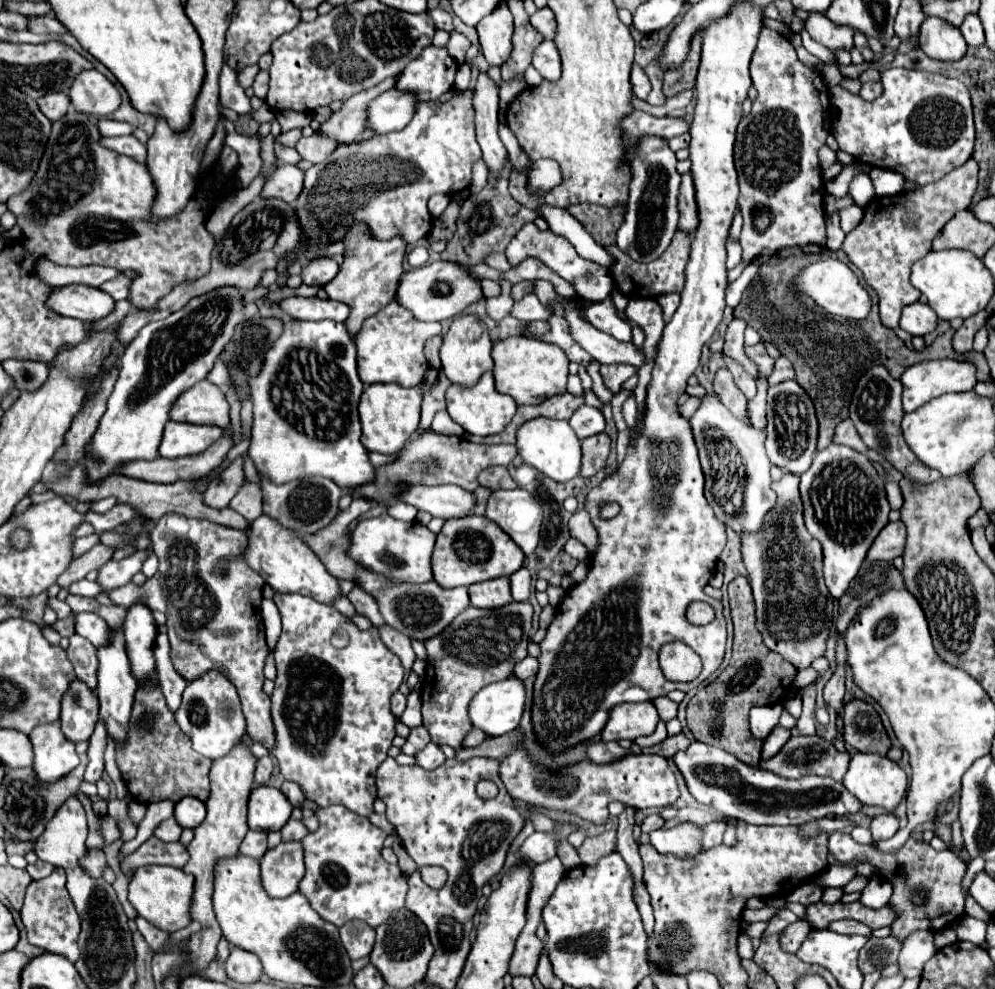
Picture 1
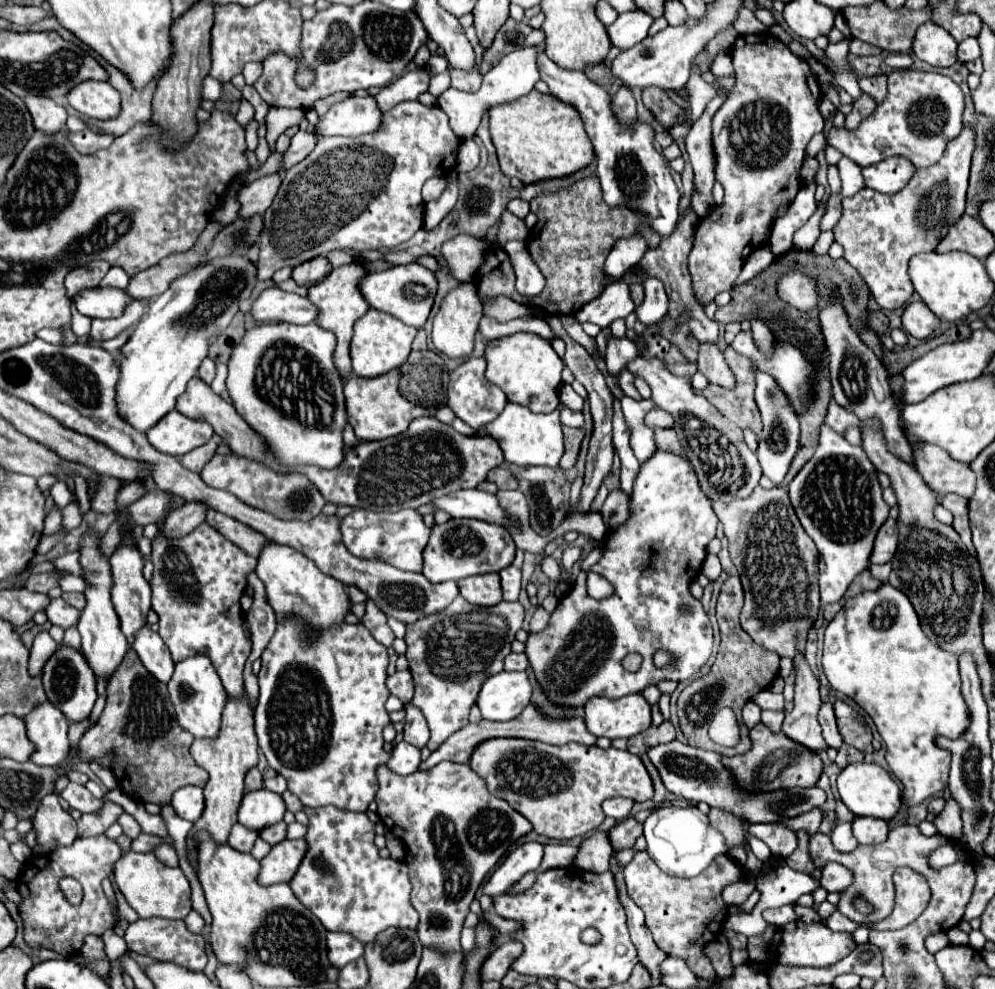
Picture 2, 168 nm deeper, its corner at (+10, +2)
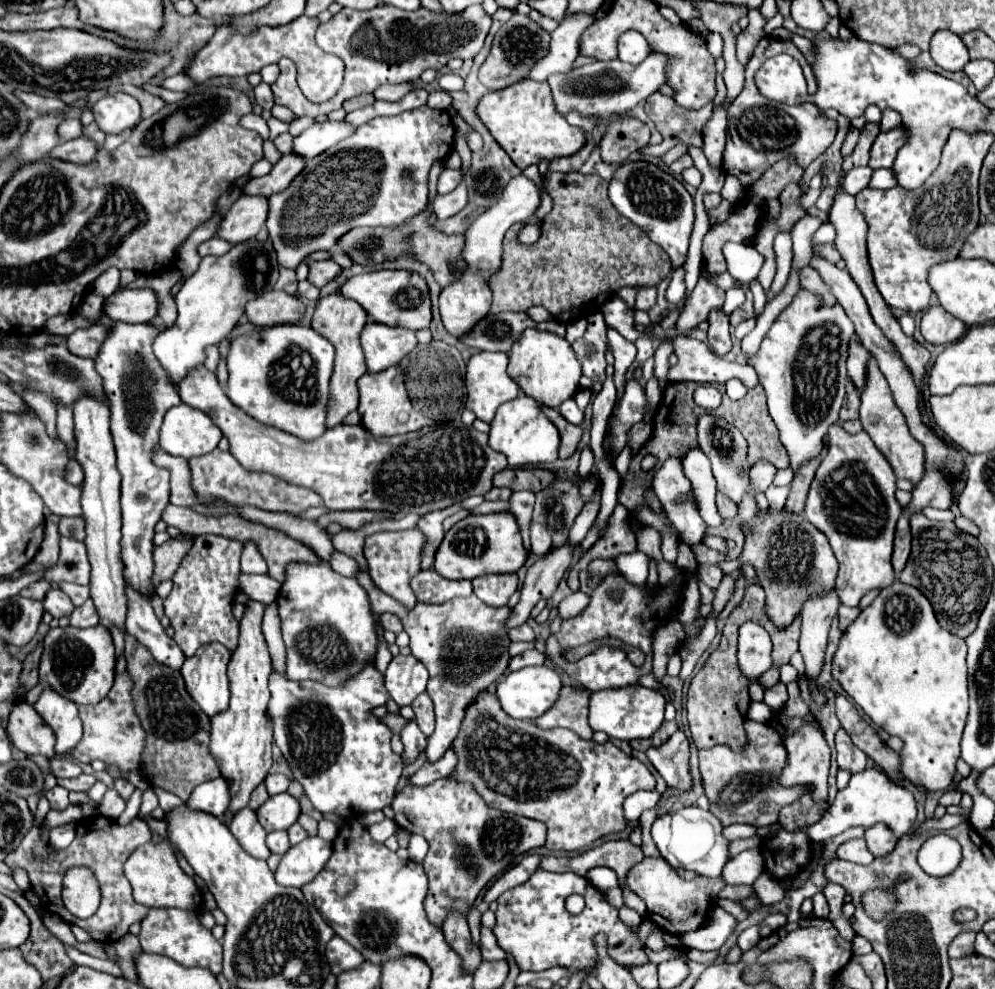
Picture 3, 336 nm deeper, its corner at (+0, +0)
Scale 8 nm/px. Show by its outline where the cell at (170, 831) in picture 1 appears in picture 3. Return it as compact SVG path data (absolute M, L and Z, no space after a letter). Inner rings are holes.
M108 790L106 796L104 796L104 800L98 804L100 814L106 816L106 818L112 818L112 820L118 818L124 812L124 808L126 808L126 802L118 796L116 790Z

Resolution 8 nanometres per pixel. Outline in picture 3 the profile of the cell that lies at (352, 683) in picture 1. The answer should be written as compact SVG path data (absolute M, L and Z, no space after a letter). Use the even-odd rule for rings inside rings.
M368 660L366 666L352 678L348 678L340 686L324 686L318 680L290 680L282 672L272 672L270 676L270 704L268 714L274 724L274 742L284 754L294 780L304 786L306 796L314 804L314 808L322 814L334 812L340 816L356 816L374 810L382 810L390 806L398 780L402 776L402 760L390 748L392 730L372 714L374 708L386 706L390 694L384 688L382 672L376 668L374 660Z

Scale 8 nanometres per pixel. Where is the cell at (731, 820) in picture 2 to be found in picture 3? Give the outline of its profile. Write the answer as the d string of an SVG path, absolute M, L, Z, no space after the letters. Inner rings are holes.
M746 720L748 746L742 752L732 752L726 744L700 750L700 776L704 792L710 800L710 812L714 812L724 826L744 822L756 826L770 826L778 822L778 814L784 806L792 804L804 796L808 786L782 786L778 782L782 770L786 768L788 752L784 748L782 736L768 724L758 724Z

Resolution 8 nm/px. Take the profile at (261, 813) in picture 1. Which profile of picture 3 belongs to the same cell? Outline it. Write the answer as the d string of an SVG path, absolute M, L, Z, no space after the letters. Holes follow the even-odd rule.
M288 792L270 796L258 810L258 822L266 832L274 830L288 830L300 816L300 804Z

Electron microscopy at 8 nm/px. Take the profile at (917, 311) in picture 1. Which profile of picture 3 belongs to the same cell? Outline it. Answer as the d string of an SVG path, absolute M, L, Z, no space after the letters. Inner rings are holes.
M932 306L924 312L920 322L920 332L930 344L952 344L966 330L966 324L952 314L948 314L942 306Z

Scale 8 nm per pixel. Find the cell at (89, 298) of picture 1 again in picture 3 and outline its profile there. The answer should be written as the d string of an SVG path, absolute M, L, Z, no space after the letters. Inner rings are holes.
M120 288L104 300L104 312L112 322L142 324L158 314L158 300L150 288Z

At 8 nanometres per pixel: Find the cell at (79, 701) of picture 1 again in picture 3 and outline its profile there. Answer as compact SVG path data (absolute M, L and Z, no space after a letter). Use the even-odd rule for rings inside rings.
M102 626L86 630L54 628L44 638L40 682L80 706L98 704L100 700L106 698L114 684L114 666L116 658L112 636Z

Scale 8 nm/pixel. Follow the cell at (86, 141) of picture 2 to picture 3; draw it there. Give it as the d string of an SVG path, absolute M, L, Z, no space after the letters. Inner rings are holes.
M80 136L58 144L50 156L60 160L70 160L76 164L86 164L96 156L96 152L98 152L98 144L86 136Z

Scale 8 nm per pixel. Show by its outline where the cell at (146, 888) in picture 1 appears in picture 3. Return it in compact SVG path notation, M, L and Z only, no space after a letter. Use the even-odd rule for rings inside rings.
M168 840L160 844L142 844L136 848L124 864L124 874L134 890L134 900L148 908L180 908L180 910L198 910L202 904L202 894L196 888L194 880L180 868L174 848Z

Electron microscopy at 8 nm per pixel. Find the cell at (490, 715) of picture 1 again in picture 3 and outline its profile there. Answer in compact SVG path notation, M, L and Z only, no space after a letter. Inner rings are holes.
M534 666L506 674L496 686L496 696L500 700L502 710L508 716L518 720L534 720L554 704L558 690L560 690L560 674L548 666Z

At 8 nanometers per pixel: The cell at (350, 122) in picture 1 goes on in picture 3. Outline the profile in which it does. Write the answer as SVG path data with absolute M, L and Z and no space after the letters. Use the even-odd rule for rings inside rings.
M286 154L282 156L270 174L262 176L262 178L252 178L246 186L244 186L244 194L258 194L258 196L266 196L270 198L276 192L282 192L282 188L286 188L290 184L290 180L294 180L294 176L298 176L298 172L302 172L306 164L306 158L300 154Z

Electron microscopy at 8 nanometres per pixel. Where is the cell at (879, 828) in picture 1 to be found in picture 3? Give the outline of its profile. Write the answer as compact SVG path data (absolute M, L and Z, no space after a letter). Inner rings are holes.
M874 824L866 830L864 834L866 838L866 844L868 844L868 850L874 854L874 856L886 856L888 852L894 850L898 838L894 836L894 832L890 828L886 828L886 824Z

